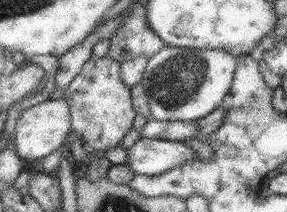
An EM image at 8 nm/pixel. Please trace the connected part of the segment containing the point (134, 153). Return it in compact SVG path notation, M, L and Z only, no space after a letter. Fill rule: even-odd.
M142 138L126 149L125 163L134 175L154 176L196 157L183 141Z

